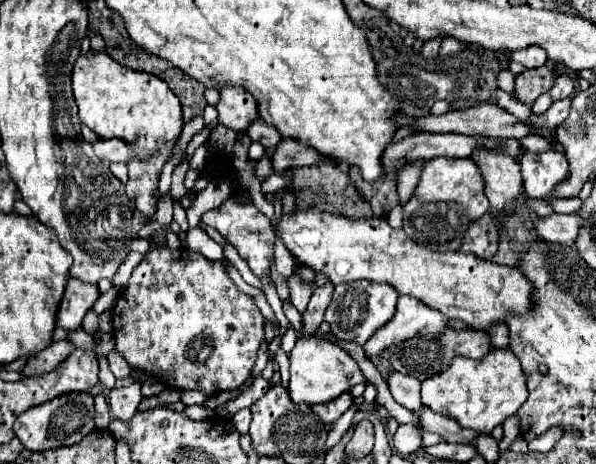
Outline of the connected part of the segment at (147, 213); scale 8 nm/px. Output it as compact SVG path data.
M89 51L87 55L79 55L79 59L73 67L71 81L73 81L73 95L75 95L75 101L79 105L79 119L99 139L121 139L133 151L133 157L125 163L127 171L129 171L129 181L125 183L125 191L127 191L127 197L135 203L133 229L139 231L157 213L155 191L157 191L159 175L161 175L163 165L177 151L177 141L179 141L181 129L185 127L185 121L183 121L183 115L181 115L181 103L163 79L149 75L149 73L133 71L133 69L117 63L115 59L111 59L105 51L101 51L101 53Z

